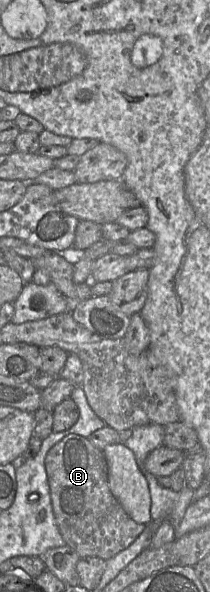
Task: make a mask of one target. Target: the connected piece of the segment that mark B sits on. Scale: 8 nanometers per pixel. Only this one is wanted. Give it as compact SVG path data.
M68 434L45 457L53 513L65 543L81 557L111 559L133 543L146 528L135 522L112 494L103 452L86 437Z

